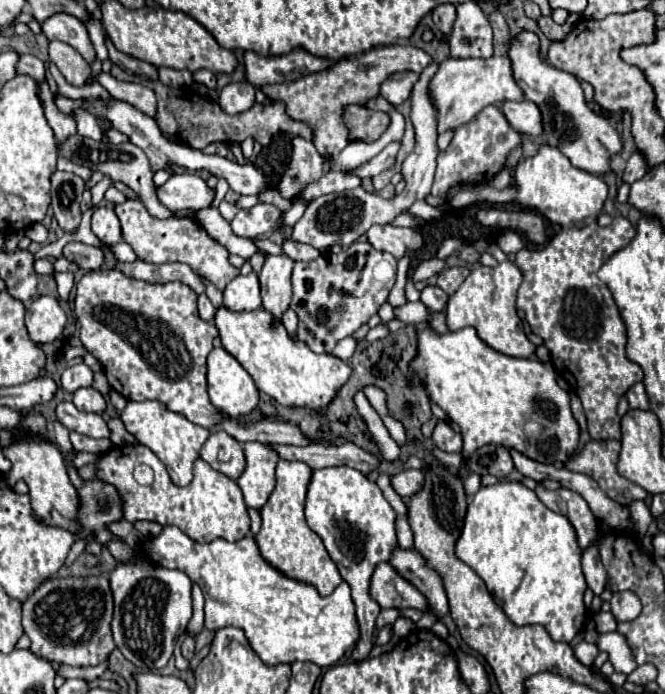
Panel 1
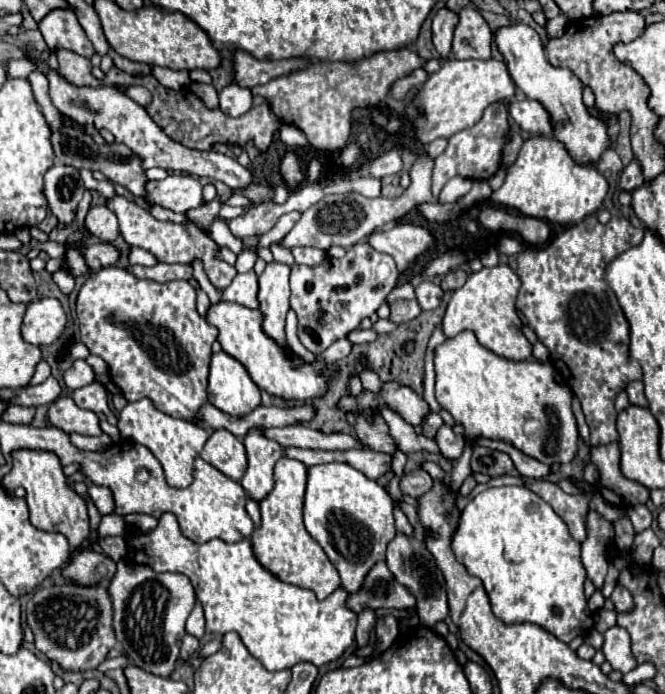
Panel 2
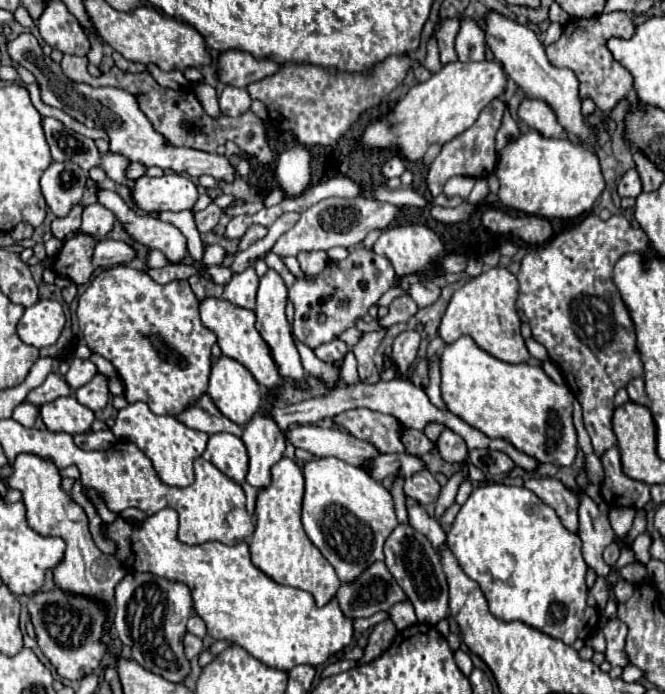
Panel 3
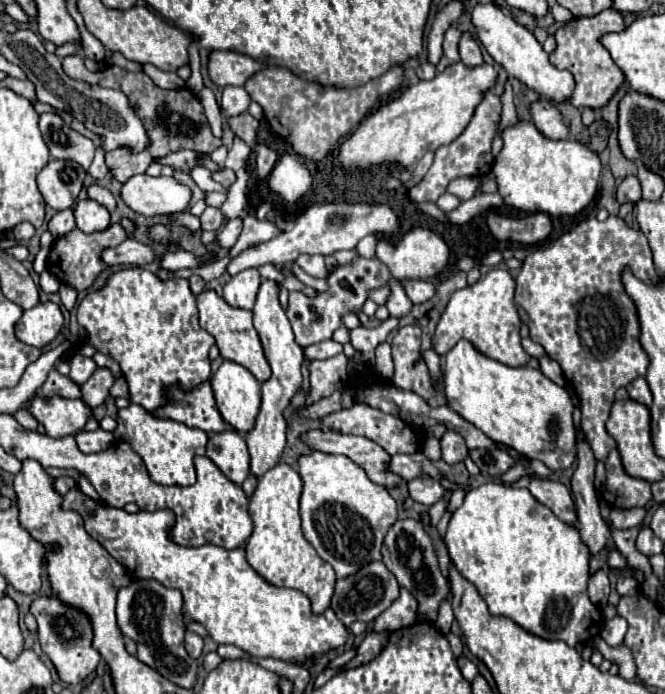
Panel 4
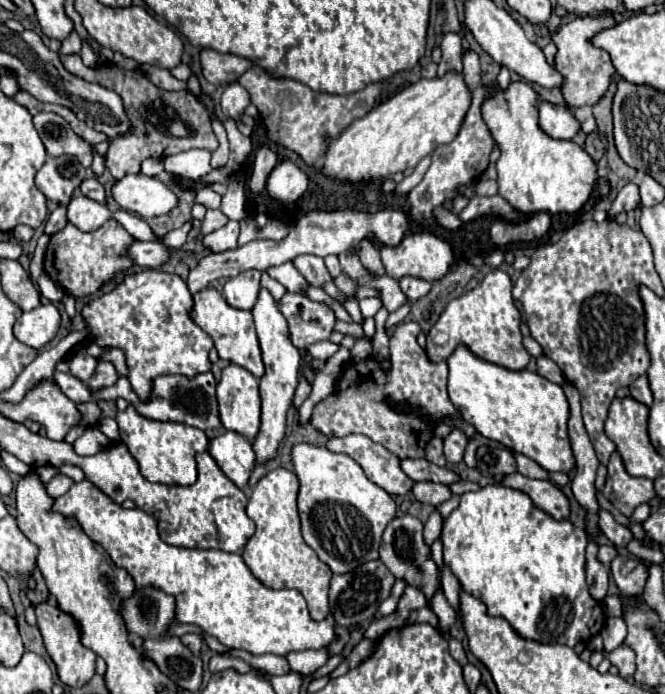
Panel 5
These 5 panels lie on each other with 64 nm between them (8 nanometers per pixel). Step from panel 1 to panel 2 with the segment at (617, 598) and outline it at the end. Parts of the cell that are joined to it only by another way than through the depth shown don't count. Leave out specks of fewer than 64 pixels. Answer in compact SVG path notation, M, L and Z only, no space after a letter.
M616 586L616 588L614 588L614 592L612 592L612 596L610 596L610 600L614 602L614 610L616 610L616 612L626 614L626 612L632 612L632 610L634 610L632 594L630 594L626 588Z

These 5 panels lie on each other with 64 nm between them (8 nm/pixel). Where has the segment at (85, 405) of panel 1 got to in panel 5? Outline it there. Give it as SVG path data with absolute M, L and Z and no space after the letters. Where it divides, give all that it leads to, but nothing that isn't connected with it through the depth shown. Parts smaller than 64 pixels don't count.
M98 362L94 376L88 380L88 386L90 386L90 390L96 392L96 390L102 390L106 386L112 386L116 380L118 380L118 376L116 376L116 370L112 368L112 364Z

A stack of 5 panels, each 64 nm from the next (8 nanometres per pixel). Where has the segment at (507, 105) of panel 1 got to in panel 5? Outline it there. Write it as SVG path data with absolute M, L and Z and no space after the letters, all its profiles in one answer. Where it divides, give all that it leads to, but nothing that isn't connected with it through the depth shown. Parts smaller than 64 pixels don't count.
M550 102L538 104L538 126L548 136L560 140L572 140L580 130L580 122L566 106L556 106Z

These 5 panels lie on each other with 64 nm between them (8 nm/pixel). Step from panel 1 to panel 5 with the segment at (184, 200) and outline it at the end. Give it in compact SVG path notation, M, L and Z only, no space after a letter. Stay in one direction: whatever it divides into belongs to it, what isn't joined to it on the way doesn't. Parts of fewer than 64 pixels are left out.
M128 174L118 180L112 188L112 196L124 210L140 214L142 218L168 214L180 202L176 192L162 180L144 174Z

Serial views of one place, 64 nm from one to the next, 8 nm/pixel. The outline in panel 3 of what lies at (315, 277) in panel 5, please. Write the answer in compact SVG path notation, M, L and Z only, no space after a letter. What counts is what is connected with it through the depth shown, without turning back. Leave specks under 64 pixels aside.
M324 250L300 252L296 258L298 258L298 262L300 262L300 268L302 268L304 272L312 272L312 274L324 270L324 264L326 264L326 260L328 260L328 256L326 256Z

